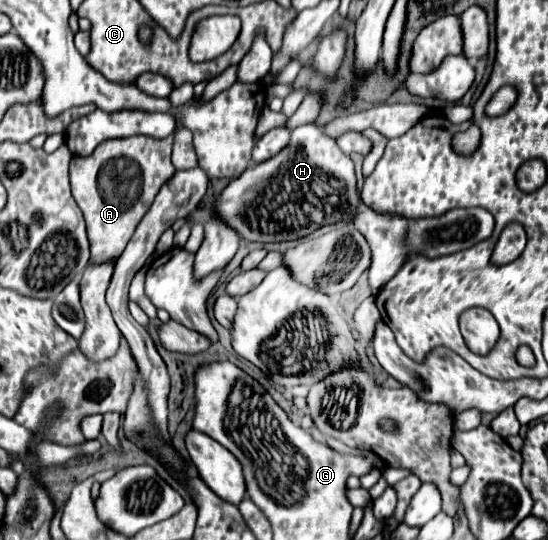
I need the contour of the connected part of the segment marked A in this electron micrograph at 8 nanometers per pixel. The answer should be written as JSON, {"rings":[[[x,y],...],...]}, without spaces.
{"rings":[[[172,135],[166,139],[122,137],[102,141],[92,155],[72,157],[70,183],[72,195],[84,213],[92,261],[118,259],[130,241],[142,215],[150,209],[162,183],[170,179],[176,169],[170,161]]]}

